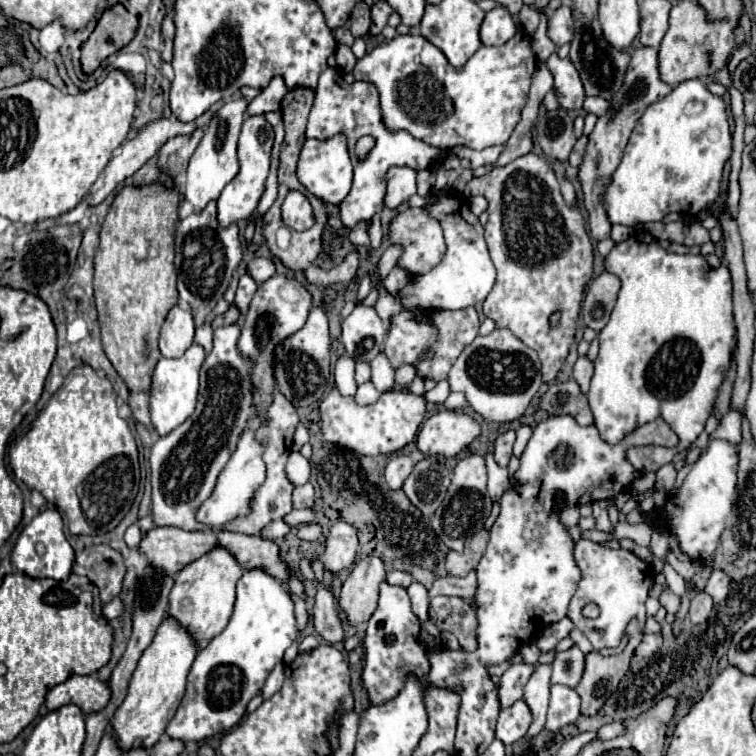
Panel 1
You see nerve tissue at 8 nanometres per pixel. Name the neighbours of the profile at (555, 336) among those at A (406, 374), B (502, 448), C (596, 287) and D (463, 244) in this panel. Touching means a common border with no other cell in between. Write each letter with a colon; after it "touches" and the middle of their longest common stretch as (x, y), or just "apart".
A: apart
B: apart
C: touches (583, 299)
D: touches (492, 263)

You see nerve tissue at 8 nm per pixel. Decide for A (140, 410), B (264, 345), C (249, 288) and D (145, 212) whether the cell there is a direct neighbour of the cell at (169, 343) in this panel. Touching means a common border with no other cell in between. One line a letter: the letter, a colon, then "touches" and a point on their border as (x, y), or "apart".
A: apart
B: apart
C: apart
D: touches (161, 327)

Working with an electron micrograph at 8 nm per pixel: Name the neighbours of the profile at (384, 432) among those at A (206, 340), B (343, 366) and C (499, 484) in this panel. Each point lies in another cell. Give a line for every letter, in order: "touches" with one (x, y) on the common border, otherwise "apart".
A: apart
B: touches (340, 391)
C: apart

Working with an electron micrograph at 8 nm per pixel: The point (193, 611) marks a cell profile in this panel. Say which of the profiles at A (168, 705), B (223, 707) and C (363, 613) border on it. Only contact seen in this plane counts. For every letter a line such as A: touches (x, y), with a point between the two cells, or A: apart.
A: touches (184, 629)
B: touches (230, 616)
C: apart

